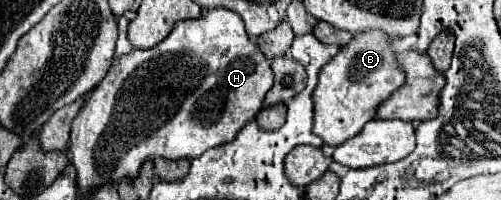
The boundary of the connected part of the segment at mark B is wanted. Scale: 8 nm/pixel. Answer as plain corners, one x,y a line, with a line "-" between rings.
362,31
322,67
314,89
314,135
324,143
338,147
358,135
362,127
376,117
378,105
402,87
404,71
396,63
396,53
384,31

